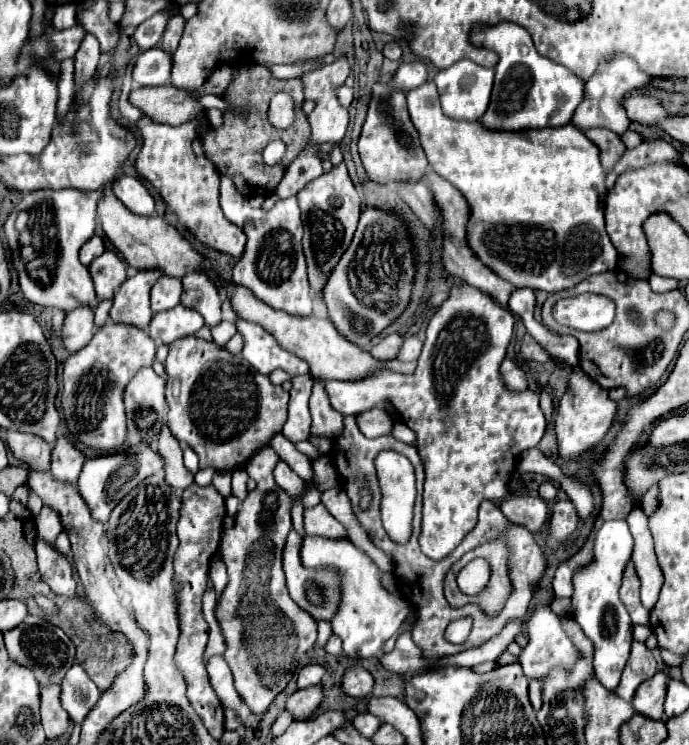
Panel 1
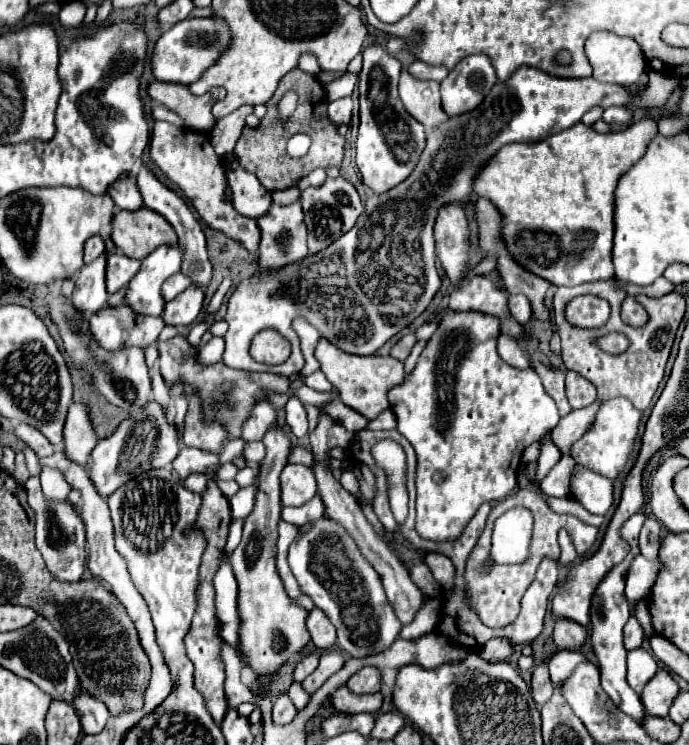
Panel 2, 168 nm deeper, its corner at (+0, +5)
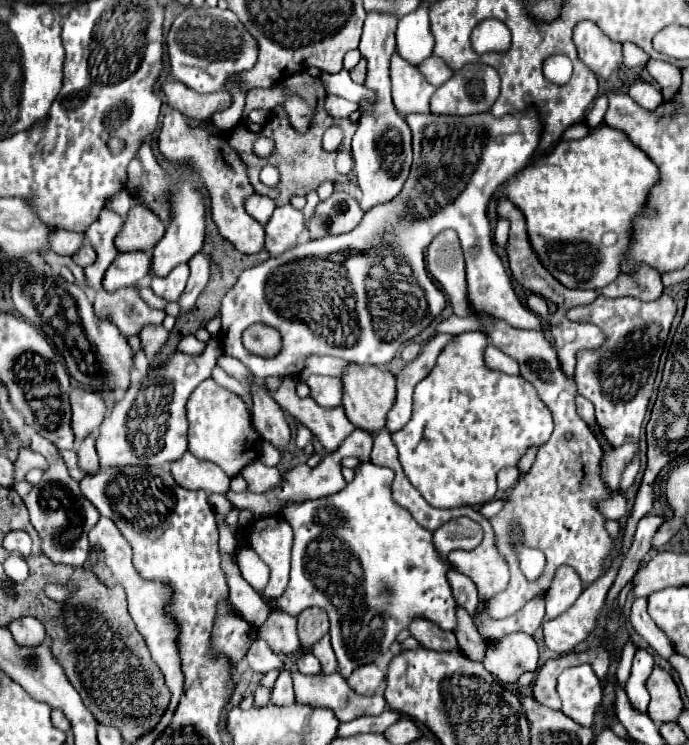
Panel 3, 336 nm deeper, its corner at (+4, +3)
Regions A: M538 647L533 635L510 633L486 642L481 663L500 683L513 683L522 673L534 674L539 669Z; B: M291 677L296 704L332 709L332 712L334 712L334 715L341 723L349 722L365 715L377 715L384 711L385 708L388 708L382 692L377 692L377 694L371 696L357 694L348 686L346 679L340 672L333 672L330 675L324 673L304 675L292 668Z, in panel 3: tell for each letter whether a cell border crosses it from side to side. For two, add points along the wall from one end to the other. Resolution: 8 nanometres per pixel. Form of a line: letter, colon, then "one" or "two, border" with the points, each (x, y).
A: one
B: one

